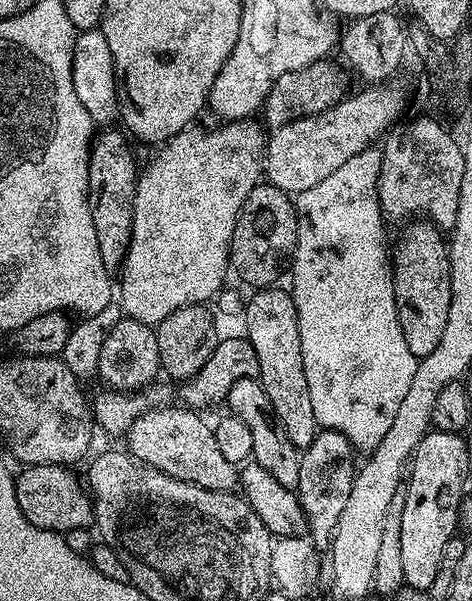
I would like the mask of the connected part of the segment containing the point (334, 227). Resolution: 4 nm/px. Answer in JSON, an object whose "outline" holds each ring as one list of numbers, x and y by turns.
{"outline":[[367,147,339,169,334,169,326,181,318,181,318,185,295,196,298,241,290,260,290,294,298,313,302,365,306,369,306,385,310,388,316,426,344,435,357,452,363,453,373,451,378,441,386,437,406,393,410,393,418,362,406,346,406,337,402,337,402,325,398,321,390,239,388,243,384,236,386,220,378,197,381,165,381,148]]}

